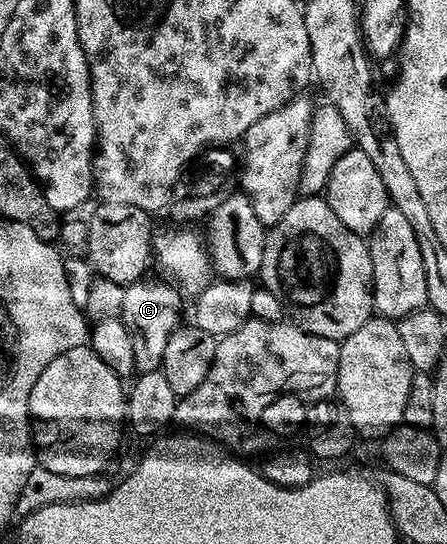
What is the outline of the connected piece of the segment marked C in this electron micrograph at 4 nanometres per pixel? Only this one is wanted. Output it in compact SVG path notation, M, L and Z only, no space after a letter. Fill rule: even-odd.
M144 278L125 287L125 299L121 301L119 319L125 322L129 338L133 338L133 362L136 373L158 372L165 358L165 345L180 327L179 307L185 303L178 288L166 279L151 280Z

